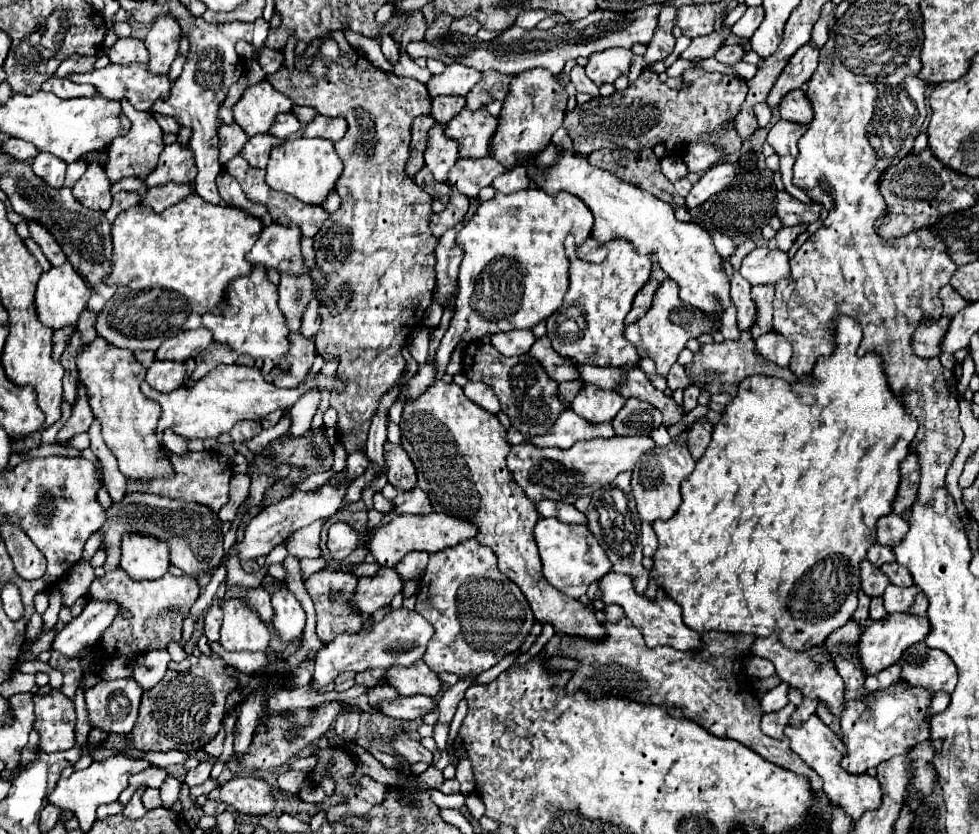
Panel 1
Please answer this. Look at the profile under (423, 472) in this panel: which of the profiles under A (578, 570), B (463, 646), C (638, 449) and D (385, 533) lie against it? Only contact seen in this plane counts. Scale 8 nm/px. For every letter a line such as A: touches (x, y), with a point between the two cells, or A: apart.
A: touches (541, 566)
B: touches (508, 577)
C: touches (514, 479)
D: touches (461, 518)

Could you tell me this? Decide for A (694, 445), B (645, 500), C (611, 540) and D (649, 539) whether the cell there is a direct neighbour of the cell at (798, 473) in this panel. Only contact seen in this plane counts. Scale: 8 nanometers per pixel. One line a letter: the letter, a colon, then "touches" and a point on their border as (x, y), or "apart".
A: touches (708, 444)
B: touches (680, 495)
C: touches (647, 583)
D: touches (656, 539)

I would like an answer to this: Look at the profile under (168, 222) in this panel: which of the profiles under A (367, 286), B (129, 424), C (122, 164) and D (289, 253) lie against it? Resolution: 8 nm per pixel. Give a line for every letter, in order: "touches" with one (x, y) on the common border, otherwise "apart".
A: apart
B: touches (114, 344)
C: apart
D: touches (252, 247)

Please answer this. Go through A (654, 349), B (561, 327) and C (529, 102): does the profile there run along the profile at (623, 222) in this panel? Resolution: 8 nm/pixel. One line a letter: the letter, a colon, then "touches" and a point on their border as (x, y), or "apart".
A: touches (690, 303)
B: touches (632, 247)
C: touches (524, 154)

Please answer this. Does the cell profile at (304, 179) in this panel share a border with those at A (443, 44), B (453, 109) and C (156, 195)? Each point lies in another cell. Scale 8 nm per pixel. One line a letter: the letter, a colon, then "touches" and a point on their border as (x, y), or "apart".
A: apart
B: apart
C: apart

